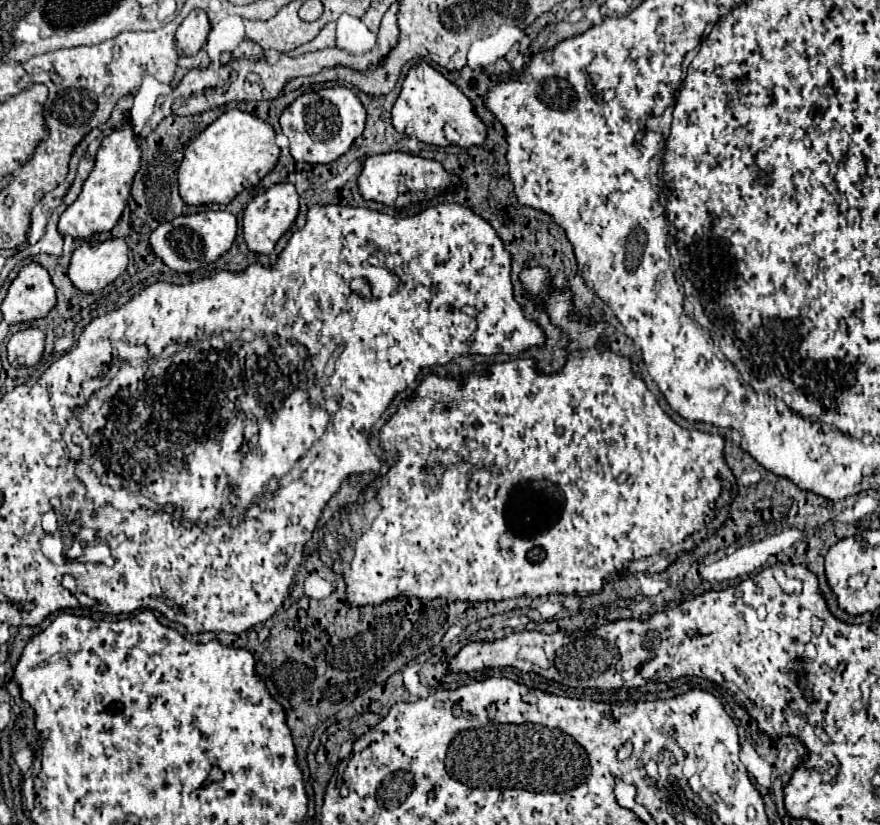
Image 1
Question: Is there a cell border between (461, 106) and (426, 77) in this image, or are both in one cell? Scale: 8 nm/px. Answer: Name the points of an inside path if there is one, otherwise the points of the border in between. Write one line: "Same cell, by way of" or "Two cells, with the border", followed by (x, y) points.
Same cell, by way of (441, 92)

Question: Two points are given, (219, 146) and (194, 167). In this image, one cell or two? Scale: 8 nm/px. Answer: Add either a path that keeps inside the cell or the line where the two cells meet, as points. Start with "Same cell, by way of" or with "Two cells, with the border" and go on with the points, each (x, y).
Same cell, by way of (210, 160)

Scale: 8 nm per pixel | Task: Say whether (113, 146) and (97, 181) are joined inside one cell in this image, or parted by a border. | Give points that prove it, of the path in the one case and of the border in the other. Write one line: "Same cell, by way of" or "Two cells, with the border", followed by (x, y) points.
Same cell, by way of (104, 176)

